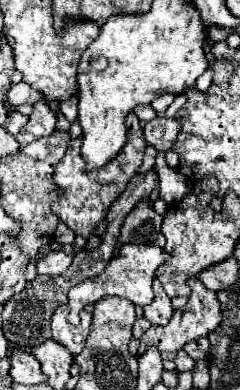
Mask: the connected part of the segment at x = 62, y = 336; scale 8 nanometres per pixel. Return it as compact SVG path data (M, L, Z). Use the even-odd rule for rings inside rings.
M59 305L59 309L55 309L53 321L51 321L53 339L57 343L65 345L73 355L77 355L83 349L83 345L85 345L85 339L87 339L87 333L89 333L89 325L92 323L92 314L82 311L80 313L81 322L77 327L67 321L67 315L69 315L67 305Z

